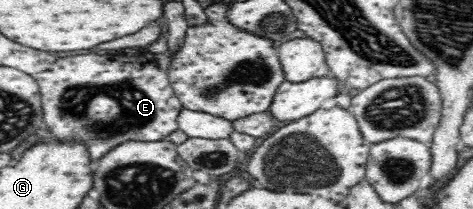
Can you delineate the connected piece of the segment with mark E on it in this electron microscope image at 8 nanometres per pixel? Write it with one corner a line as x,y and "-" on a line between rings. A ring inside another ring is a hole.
74,55
62,57
51,63
52,69
35,74
38,82
43,107
45,127
54,133
58,142
82,142
88,149
91,161
104,157
130,140
157,142
179,129
177,117
183,105
171,86
167,72
164,72
154,61
120,61
108,59
104,55

